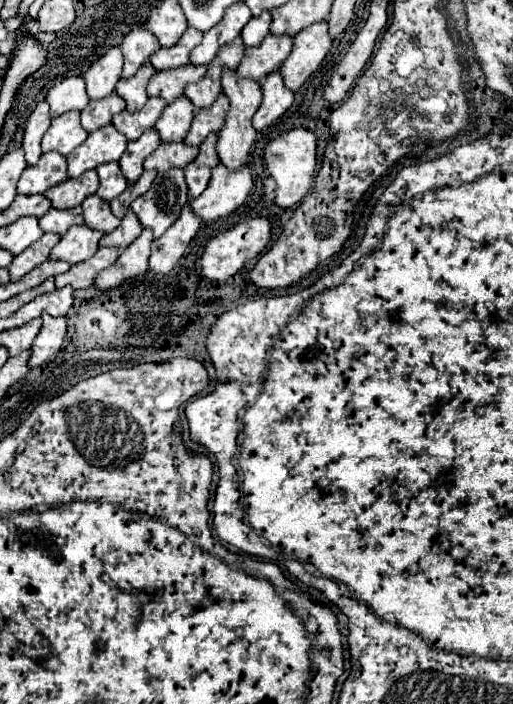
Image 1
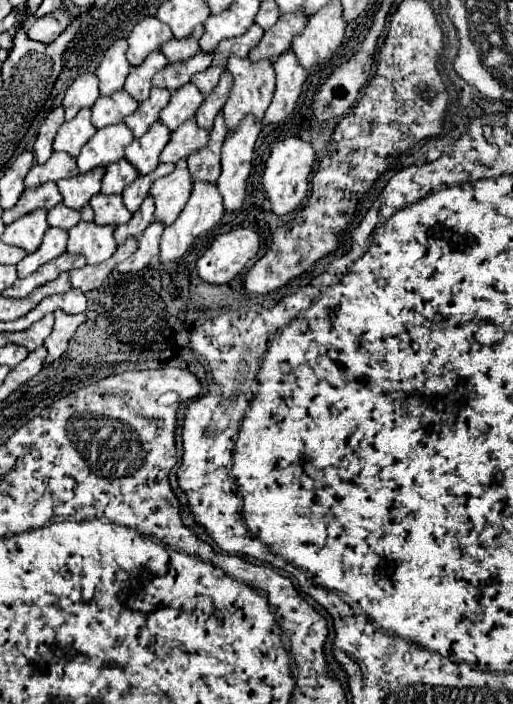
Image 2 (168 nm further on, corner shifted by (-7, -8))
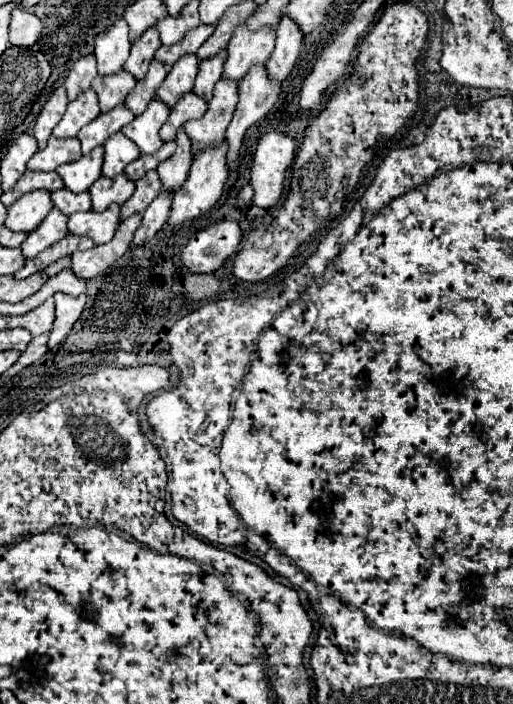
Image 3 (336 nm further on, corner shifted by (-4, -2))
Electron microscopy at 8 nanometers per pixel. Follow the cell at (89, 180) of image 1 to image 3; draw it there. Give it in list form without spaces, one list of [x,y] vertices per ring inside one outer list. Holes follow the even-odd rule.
[[[97,147],[97,151],[83,155],[77,163],[71,165],[65,163],[65,167],[57,167],[57,173],[63,179],[65,189],[73,193],[83,193],[101,177],[101,165],[103,165],[103,147]]]

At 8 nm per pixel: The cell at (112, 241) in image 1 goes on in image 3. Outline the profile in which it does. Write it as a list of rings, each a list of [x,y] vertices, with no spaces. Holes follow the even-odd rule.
[[[149,171],[145,177],[141,177],[135,183],[135,193],[133,197],[121,207],[121,221],[135,215],[135,213],[143,213],[147,209],[147,205],[161,195],[161,181],[157,179],[155,171]]]

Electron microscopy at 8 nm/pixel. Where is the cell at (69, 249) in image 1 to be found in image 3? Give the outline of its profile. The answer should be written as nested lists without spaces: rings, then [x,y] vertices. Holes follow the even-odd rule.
[[[109,207],[109,211],[95,213],[75,213],[69,217],[69,233],[71,235],[83,235],[93,239],[95,245],[109,243],[115,235],[115,229],[119,225],[119,207]]]

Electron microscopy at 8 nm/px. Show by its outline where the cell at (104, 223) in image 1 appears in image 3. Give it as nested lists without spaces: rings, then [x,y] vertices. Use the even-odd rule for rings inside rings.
[[[117,175],[117,179],[105,179],[99,177],[97,183],[89,189],[91,199],[93,199],[93,211],[105,211],[113,203],[123,205],[135,191],[135,183],[129,183],[125,175]]]

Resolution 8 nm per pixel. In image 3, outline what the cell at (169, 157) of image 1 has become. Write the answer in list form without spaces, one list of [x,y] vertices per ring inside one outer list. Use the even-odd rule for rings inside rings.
[[[189,93],[185,97],[179,99],[179,103],[171,109],[171,115],[165,123],[165,127],[161,127],[161,139],[167,141],[177,141],[177,131],[193,119],[201,119],[207,111],[207,103],[203,99],[197,99],[197,95]]]

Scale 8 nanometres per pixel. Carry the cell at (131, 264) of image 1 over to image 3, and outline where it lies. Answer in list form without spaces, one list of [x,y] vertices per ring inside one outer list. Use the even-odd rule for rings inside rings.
[[[161,193],[161,195],[147,207],[147,211],[145,211],[145,215],[143,215],[143,221],[141,221],[141,227],[135,231],[131,249],[141,247],[145,241],[149,241],[151,237],[155,237],[155,235],[161,231],[161,227],[165,225],[165,219],[169,217],[169,211],[171,211],[171,195]]]

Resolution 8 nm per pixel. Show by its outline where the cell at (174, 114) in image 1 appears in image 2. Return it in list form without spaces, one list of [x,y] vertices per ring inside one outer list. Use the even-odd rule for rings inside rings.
[[[182,85],[180,89],[176,89],[176,93],[172,93],[168,105],[160,111],[160,121],[164,121],[168,129],[174,131],[180,123],[196,115],[202,101],[204,95],[196,89],[196,85]]]

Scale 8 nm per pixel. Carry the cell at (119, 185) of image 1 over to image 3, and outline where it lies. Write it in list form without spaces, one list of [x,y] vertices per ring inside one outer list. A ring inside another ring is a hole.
[[[123,133],[113,135],[113,139],[109,139],[109,143],[105,143],[103,177],[113,179],[113,177],[121,175],[123,169],[137,159],[137,155],[141,155],[141,151],[129,137],[125,137]]]

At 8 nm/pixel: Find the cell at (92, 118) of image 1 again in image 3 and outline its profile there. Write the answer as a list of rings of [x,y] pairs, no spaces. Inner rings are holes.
[[[119,71],[117,75],[93,79],[93,89],[95,89],[97,97],[99,97],[101,113],[107,113],[113,107],[121,105],[125,101],[125,97],[133,91],[135,83],[137,81],[127,71]]]

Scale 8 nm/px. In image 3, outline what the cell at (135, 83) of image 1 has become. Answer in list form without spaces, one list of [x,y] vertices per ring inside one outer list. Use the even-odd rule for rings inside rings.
[[[147,31],[141,39],[137,39],[137,43],[131,45],[131,55],[125,63],[125,71],[131,73],[137,81],[141,81],[147,71],[149,71],[149,63],[153,61],[153,55],[155,51],[161,47],[161,41],[159,41],[159,35],[157,31]]]

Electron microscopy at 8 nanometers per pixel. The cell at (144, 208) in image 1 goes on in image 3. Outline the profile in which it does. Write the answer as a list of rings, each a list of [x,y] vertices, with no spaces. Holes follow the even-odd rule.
[[[181,129],[177,133],[177,151],[173,153],[171,159],[167,159],[165,163],[161,163],[157,167],[159,179],[163,183],[163,191],[167,193],[177,193],[181,189],[181,185],[187,179],[189,167],[191,167],[191,143],[189,137],[185,135],[185,131]]]

